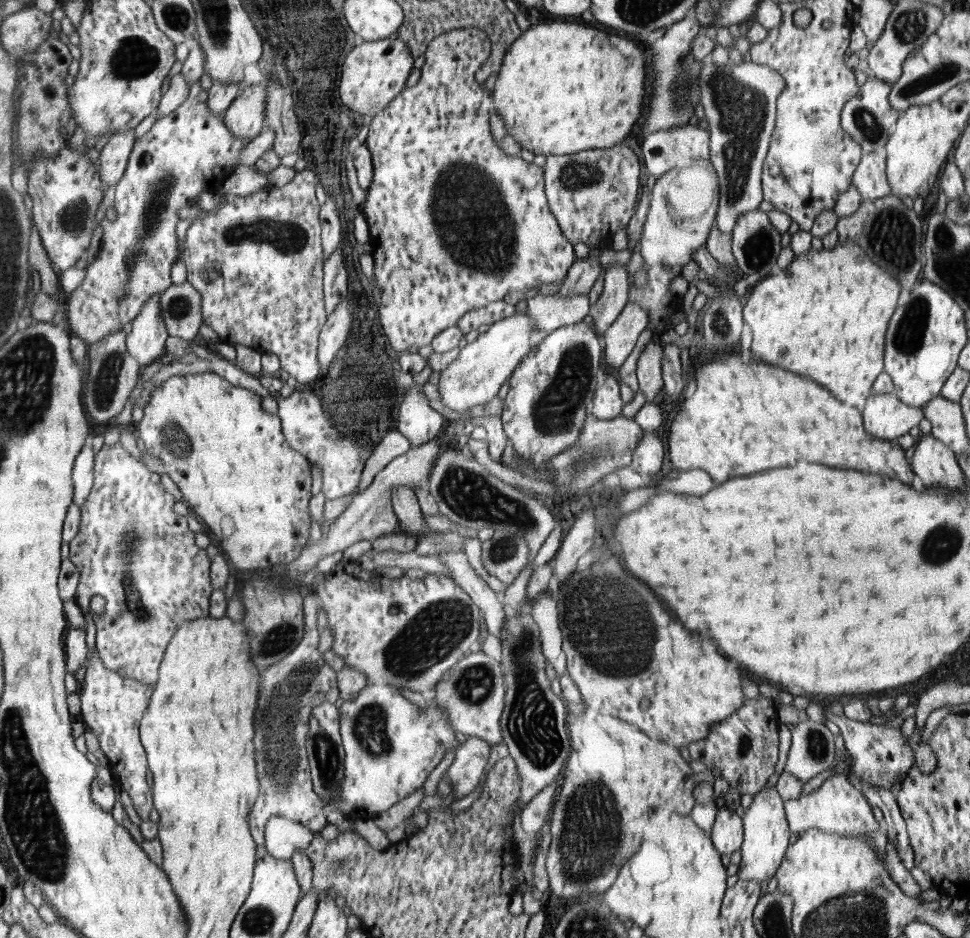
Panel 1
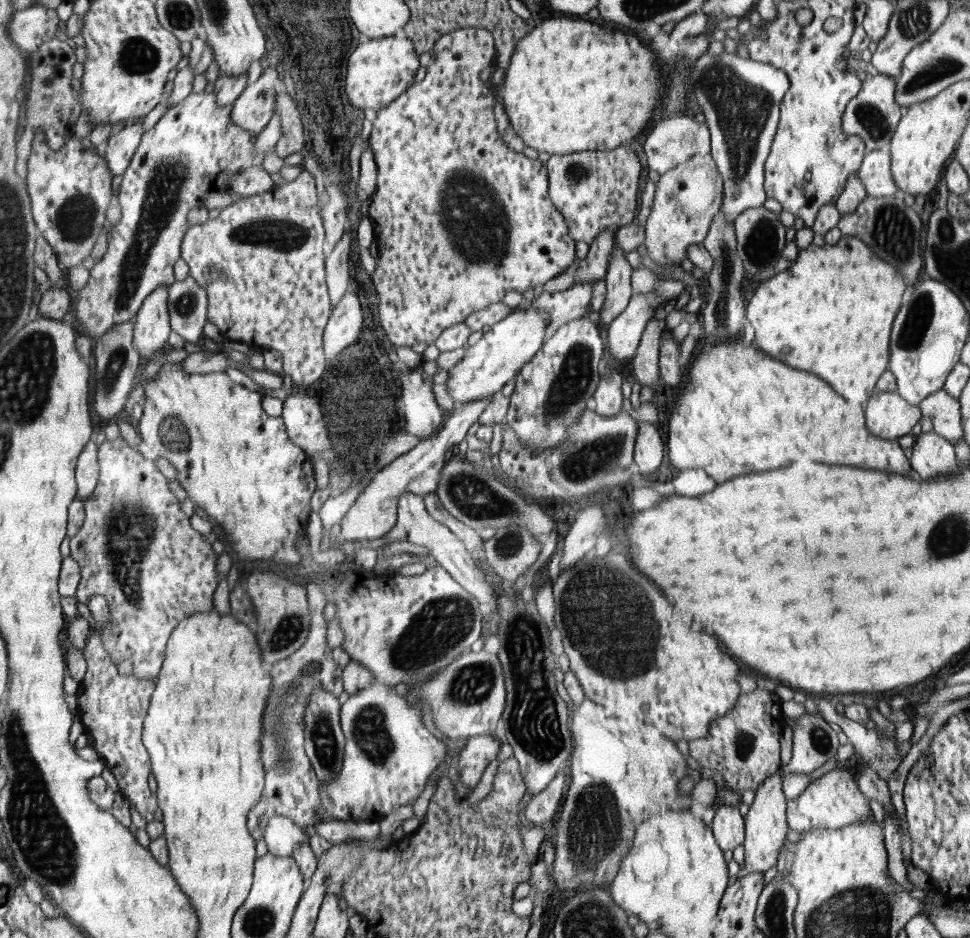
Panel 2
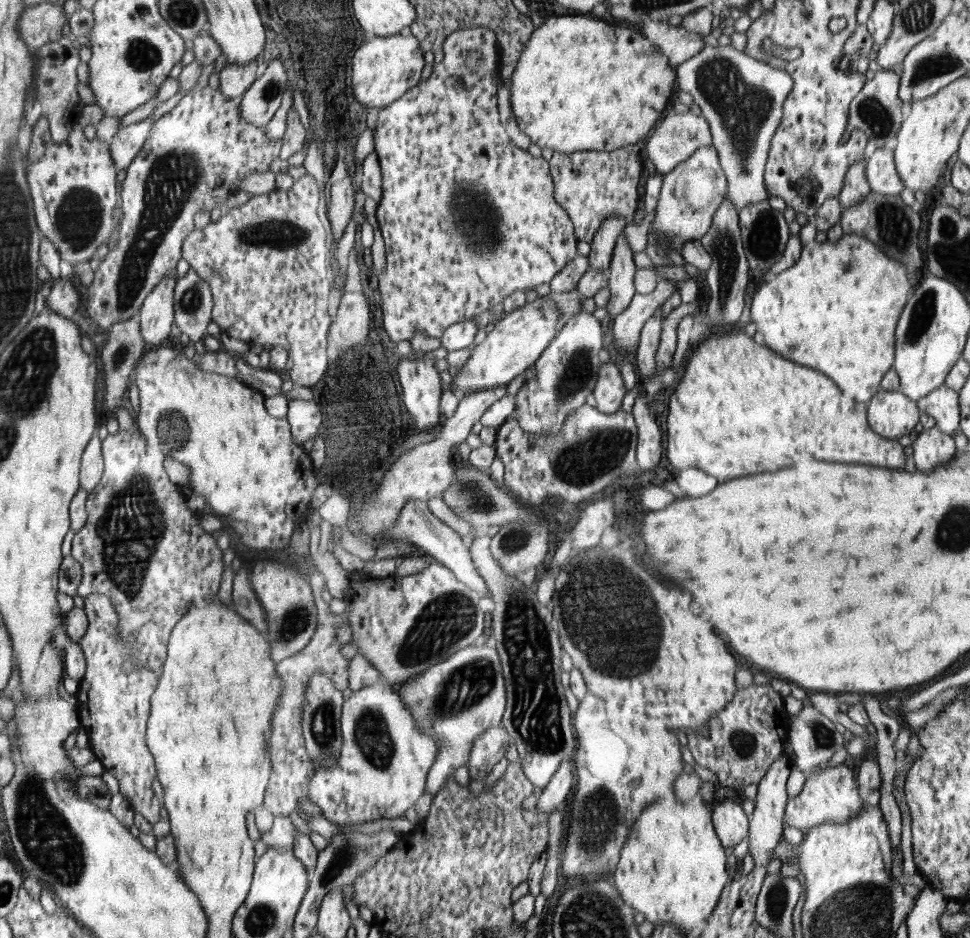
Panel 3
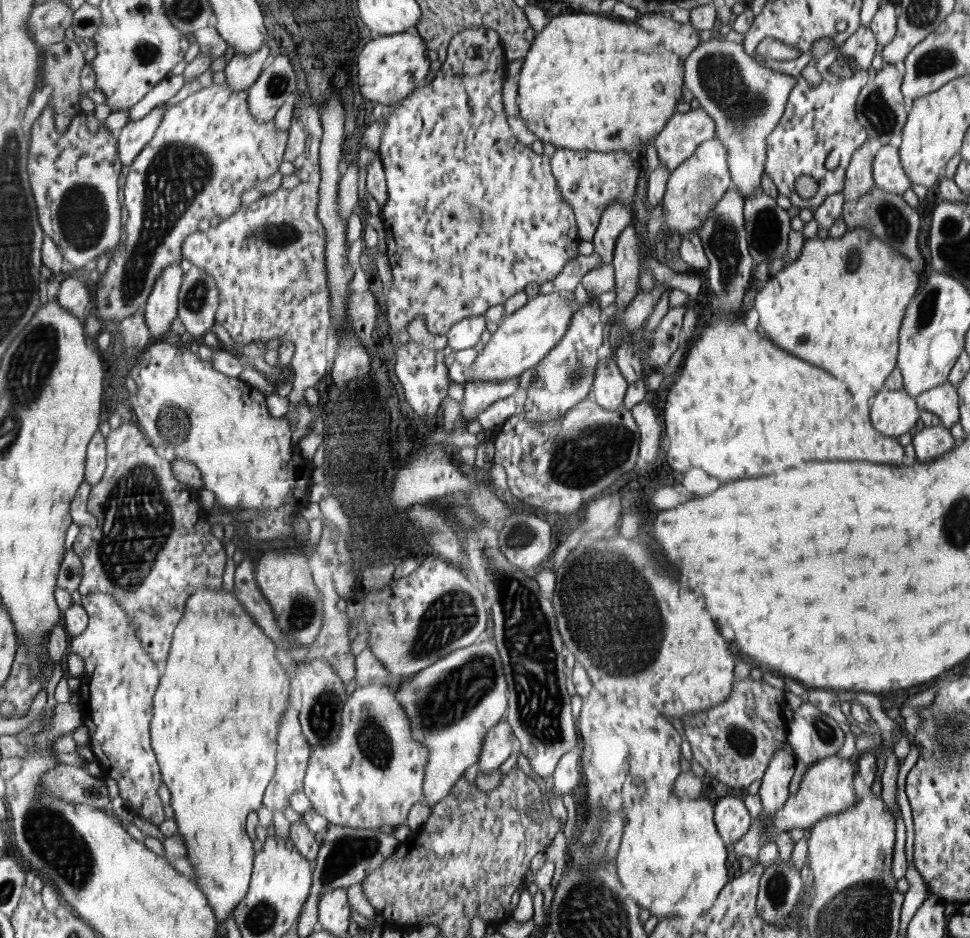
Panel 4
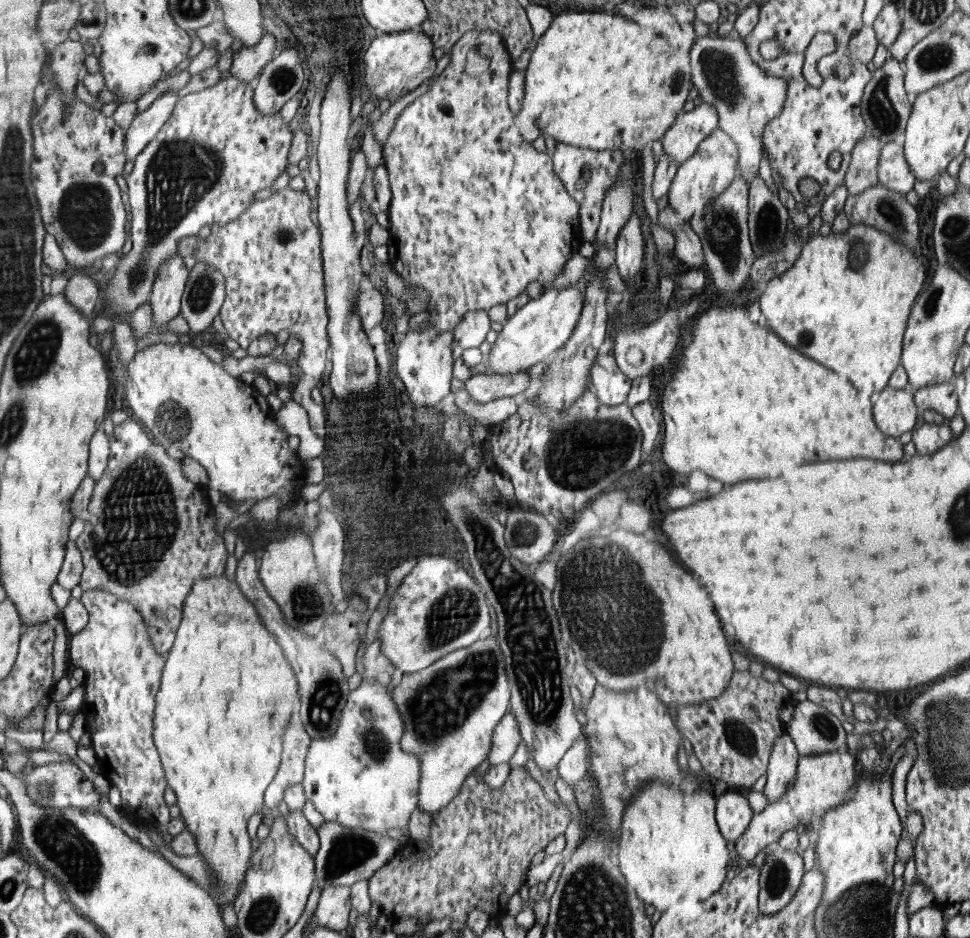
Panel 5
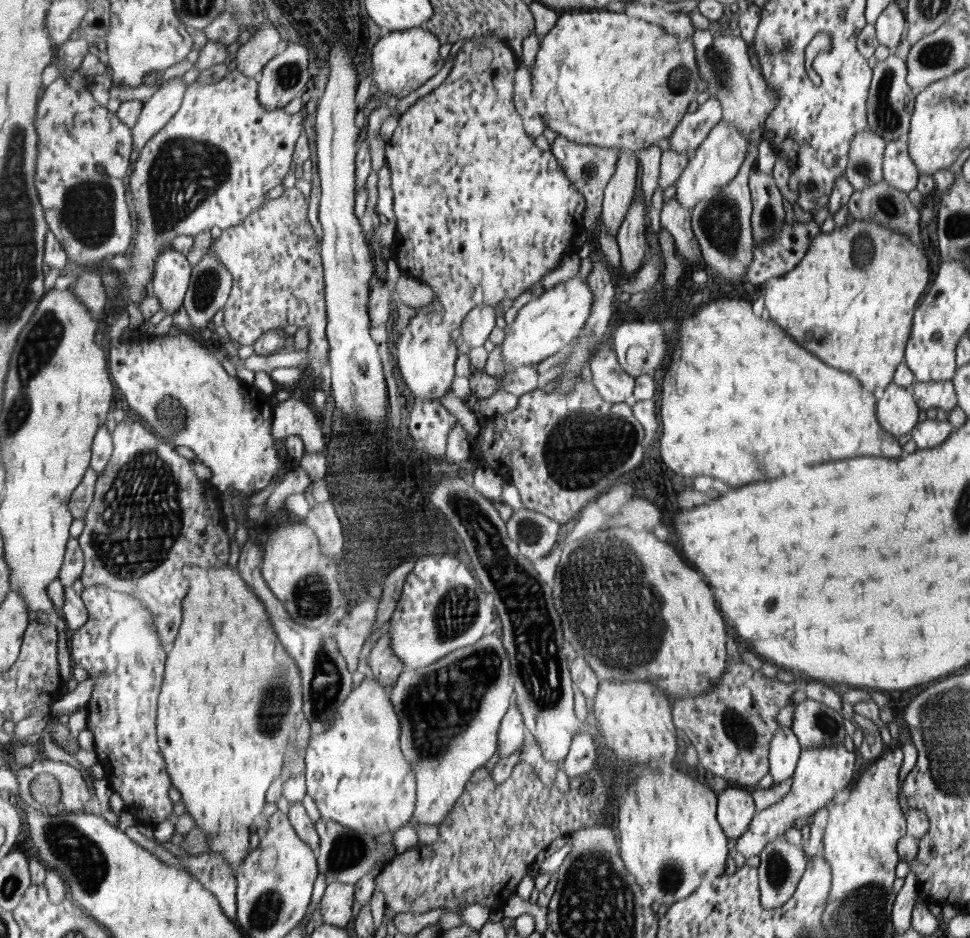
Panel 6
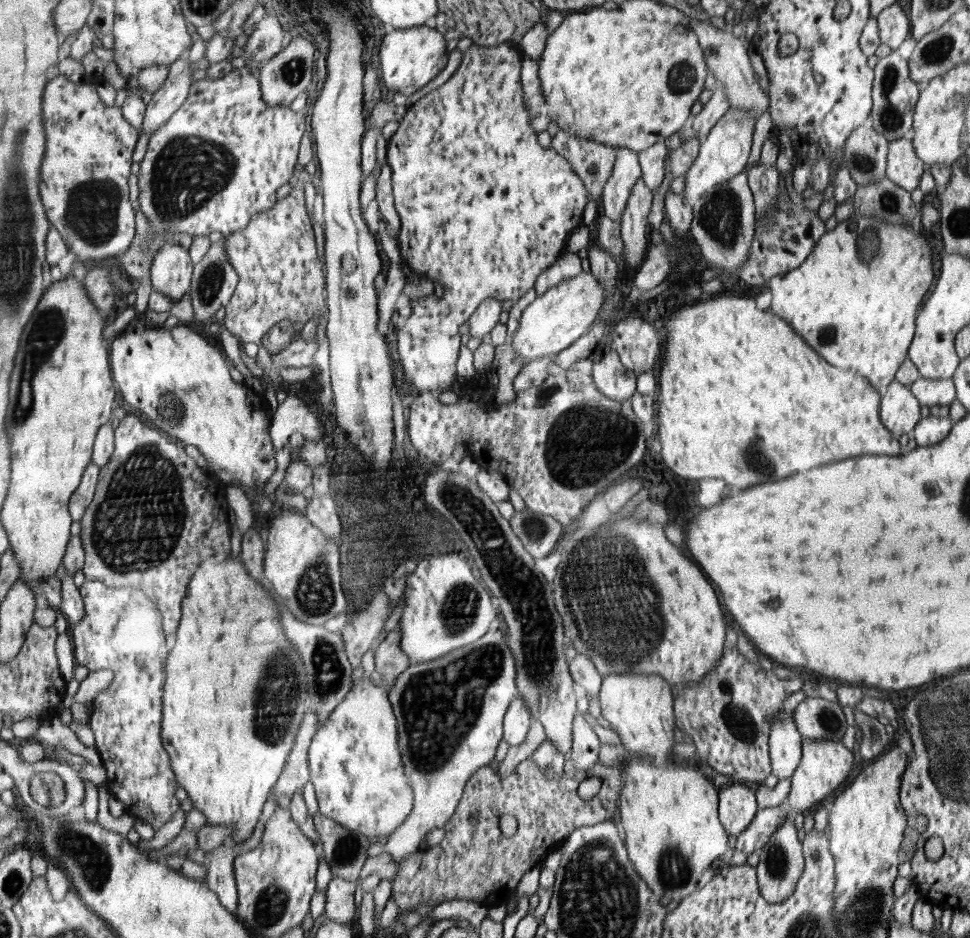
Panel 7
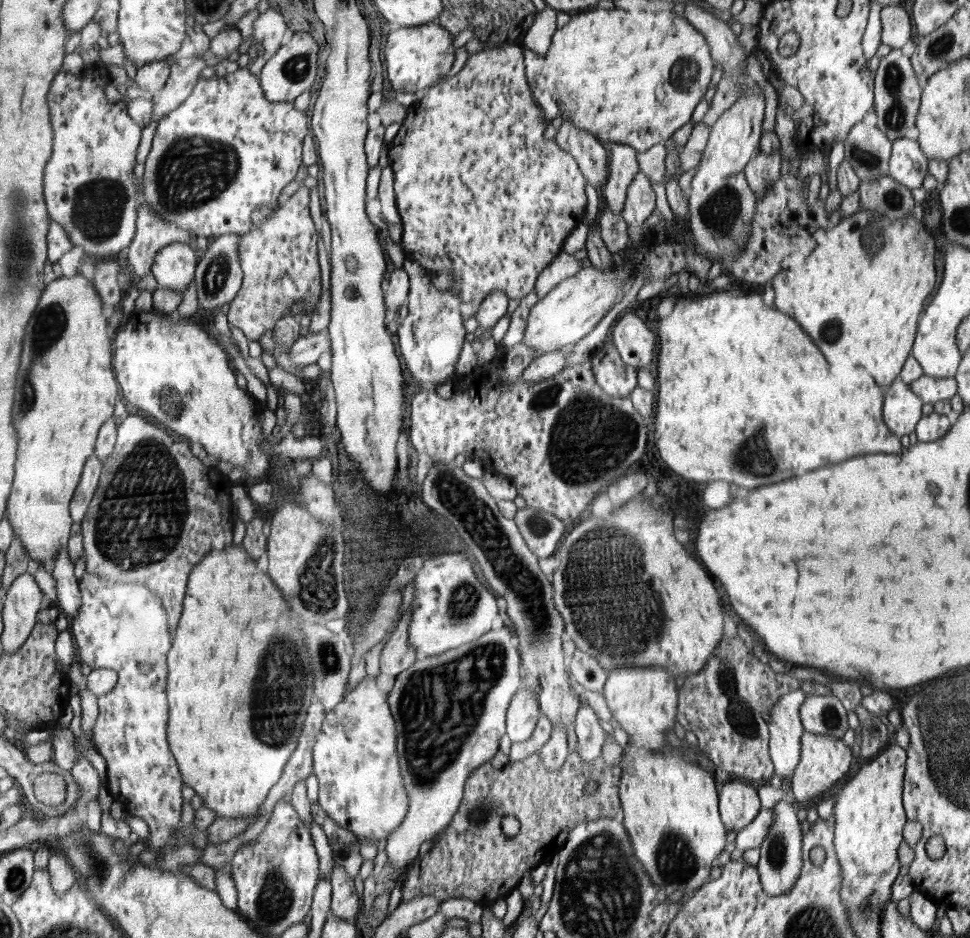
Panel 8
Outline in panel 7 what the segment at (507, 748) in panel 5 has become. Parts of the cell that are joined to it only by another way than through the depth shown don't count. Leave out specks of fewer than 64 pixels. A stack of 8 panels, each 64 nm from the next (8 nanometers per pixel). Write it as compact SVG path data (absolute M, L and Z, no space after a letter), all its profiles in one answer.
M517 696L510 706L511 708L506 712L503 733L503 739L508 743L509 748L524 743L532 724L532 718L522 696Z

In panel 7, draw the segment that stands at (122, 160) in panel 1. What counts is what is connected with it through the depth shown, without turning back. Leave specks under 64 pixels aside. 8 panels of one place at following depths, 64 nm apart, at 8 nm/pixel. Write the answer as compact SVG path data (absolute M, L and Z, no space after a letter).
M178 59L169 68L168 76L160 89L156 90L146 106L144 121L140 130L146 134L153 134L154 130L162 126L186 100L192 85L190 60Z

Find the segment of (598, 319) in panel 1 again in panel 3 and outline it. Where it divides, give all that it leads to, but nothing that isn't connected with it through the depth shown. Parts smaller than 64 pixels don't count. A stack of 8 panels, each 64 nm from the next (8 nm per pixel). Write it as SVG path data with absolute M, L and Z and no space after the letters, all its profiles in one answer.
M622 233L613 249L608 271L610 301L605 307L608 310L608 322L629 306L635 294L634 274L637 270L632 259L633 253Z

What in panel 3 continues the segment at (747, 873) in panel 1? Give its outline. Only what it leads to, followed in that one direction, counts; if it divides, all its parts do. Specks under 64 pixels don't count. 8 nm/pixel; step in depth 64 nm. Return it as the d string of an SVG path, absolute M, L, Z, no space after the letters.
M782 755L780 759L774 762L770 768L771 772L767 773L765 779L758 786L758 792L756 795L756 806L752 811L752 819L750 819L750 838L748 844L748 852L754 860L755 867L766 867L772 860L774 848L779 846L780 838L784 834L784 810L786 808L787 799L789 795L786 791L786 784L789 775L793 772L791 770L791 758L786 755Z

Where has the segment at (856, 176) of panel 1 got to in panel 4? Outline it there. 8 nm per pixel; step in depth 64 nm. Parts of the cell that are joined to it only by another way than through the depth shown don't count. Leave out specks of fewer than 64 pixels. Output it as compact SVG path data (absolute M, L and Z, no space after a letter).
M894 137L886 146L882 146L872 159L872 178L875 187L892 194L902 195L912 186L900 164L900 137Z

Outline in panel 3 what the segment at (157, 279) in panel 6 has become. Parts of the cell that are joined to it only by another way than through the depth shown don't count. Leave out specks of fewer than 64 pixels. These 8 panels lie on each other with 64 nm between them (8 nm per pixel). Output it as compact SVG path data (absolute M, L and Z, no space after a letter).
M174 268L166 279L154 287L138 313L142 330L140 334L146 351L161 346L170 336L170 326L174 322L173 293L176 281L178 278Z

